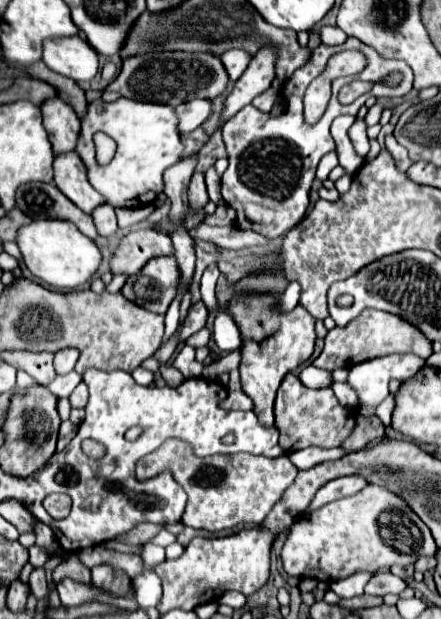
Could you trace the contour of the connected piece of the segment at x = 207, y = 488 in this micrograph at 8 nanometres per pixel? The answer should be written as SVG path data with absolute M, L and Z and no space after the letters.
M169 439L159 451L141 457L135 465L137 479L149 479L163 469L173 471L173 477L189 497L181 521L187 527L205 531L221 531L239 523L261 525L273 505L283 497L285 489L295 481L299 471L287 455L275 459L253 457L247 453L195 457L191 455L191 447L187 447L187 443L179 443L175 439Z

